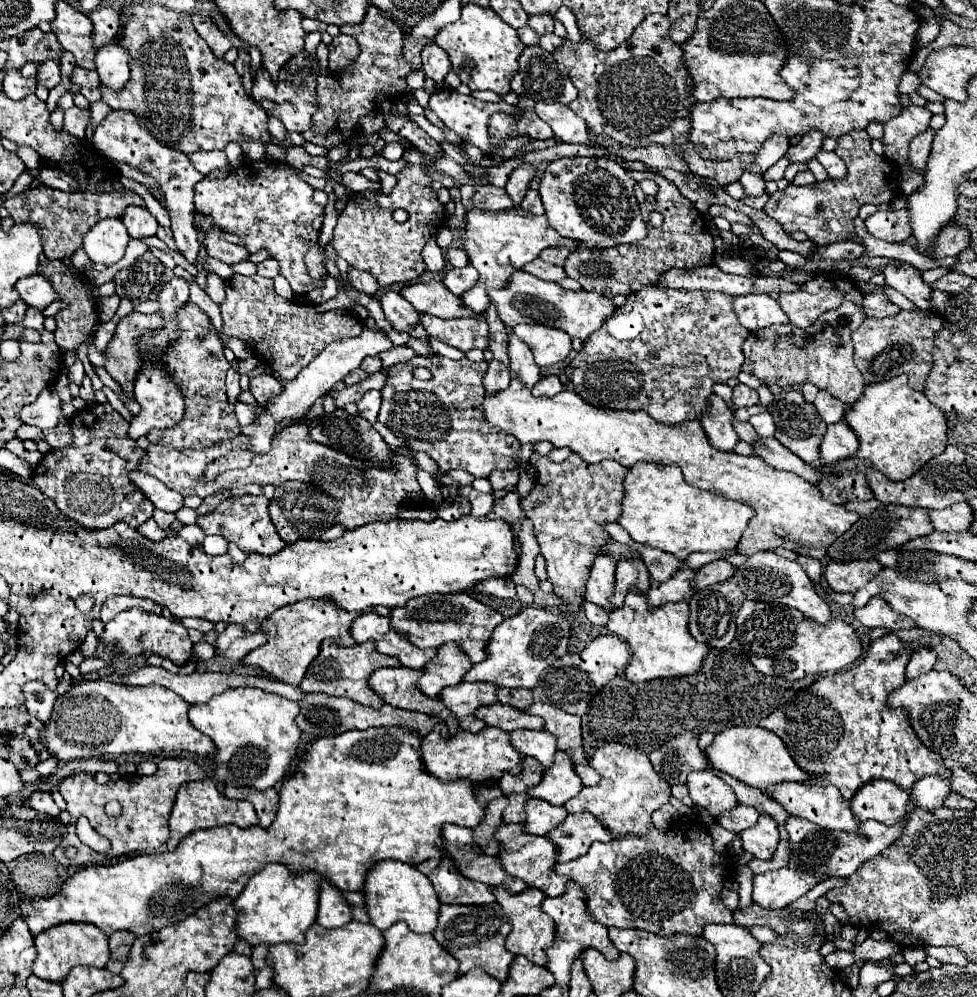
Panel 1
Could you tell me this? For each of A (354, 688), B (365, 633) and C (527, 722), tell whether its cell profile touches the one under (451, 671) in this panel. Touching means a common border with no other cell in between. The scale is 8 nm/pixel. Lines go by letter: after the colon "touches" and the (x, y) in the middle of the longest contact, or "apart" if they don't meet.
A: apart
B: touches (431, 659)
C: apart

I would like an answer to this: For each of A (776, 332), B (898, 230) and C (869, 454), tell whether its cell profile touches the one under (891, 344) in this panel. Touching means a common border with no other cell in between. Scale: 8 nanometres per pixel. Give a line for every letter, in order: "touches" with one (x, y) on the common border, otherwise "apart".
A: touches (853, 353)
B: apart
C: touches (895, 377)

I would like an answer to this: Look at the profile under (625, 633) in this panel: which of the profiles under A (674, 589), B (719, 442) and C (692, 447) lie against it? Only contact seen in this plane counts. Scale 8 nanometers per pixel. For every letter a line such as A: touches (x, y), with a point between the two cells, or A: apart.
A: touches (663, 603)
B: apart
C: apart

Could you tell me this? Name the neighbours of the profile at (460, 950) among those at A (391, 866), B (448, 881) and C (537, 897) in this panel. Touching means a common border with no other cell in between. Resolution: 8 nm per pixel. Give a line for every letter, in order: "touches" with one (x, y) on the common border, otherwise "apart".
A: touches (437, 919)
B: touches (468, 904)
C: touches (510, 930)

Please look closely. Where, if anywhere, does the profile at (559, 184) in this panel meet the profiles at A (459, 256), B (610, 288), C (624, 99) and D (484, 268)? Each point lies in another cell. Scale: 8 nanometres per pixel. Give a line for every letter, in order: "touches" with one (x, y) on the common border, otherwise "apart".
A: apart
B: touches (624, 243)
C: apart
D: touches (559, 233)

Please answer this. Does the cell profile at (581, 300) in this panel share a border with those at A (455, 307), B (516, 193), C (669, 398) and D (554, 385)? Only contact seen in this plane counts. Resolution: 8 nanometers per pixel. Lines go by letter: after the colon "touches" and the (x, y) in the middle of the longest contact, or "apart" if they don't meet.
A: apart
B: apart
C: touches (602, 324)
D: apart

